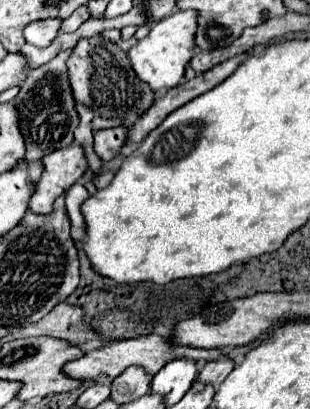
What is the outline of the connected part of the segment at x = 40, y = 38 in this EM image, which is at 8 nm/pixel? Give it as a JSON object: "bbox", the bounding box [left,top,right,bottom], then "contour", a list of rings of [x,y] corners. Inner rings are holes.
{"bbox":[24,19,62,47],"contour":[[[44,19],[44,21],[30,23],[24,29],[26,43],[36,45],[36,47],[48,47],[54,41],[54,37],[58,35],[60,23],[62,23],[62,19]]]}

